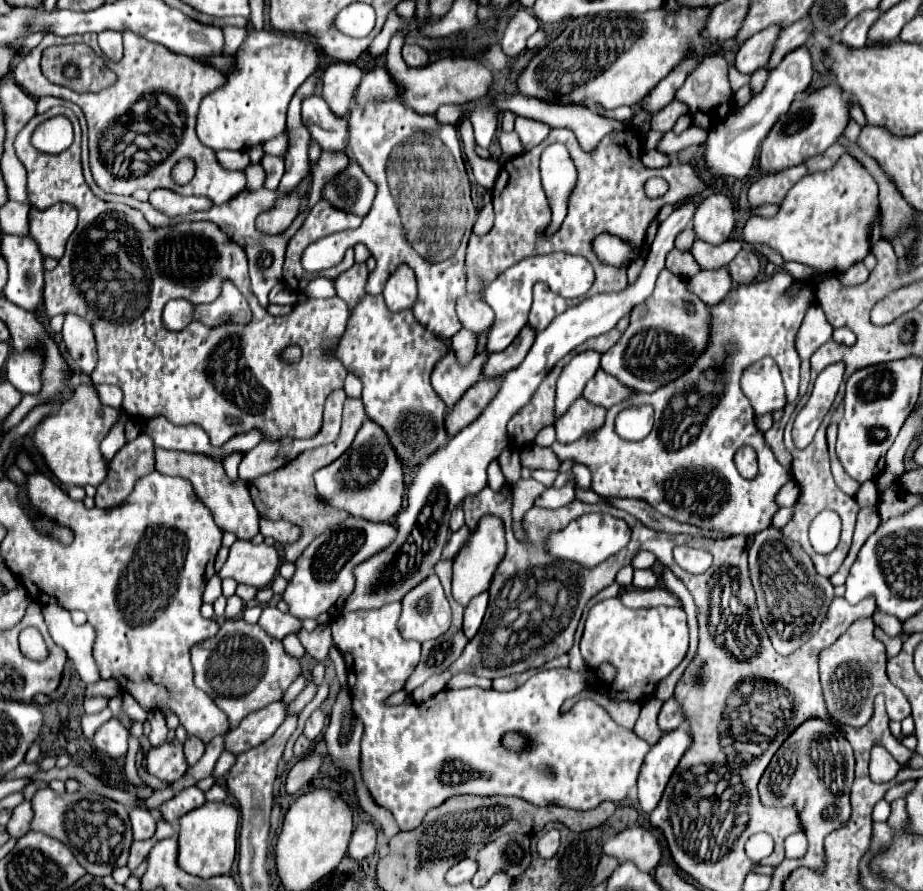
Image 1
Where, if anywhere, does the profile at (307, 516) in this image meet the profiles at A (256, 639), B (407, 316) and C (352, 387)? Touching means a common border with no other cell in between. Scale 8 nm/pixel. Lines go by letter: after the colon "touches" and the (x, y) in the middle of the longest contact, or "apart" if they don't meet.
A: apart
B: touches (364, 408)
C: touches (354, 398)

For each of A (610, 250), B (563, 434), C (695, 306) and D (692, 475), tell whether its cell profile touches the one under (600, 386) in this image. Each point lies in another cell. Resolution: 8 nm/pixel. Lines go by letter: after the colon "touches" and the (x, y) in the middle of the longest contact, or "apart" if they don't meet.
A: apart
B: touches (592, 403)
C: touches (616, 379)
D: touches (620, 402)

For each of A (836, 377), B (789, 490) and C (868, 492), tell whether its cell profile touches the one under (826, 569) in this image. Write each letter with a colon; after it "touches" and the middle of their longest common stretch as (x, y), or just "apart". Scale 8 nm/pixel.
A: touches (819, 425)
B: touches (799, 491)
C: touches (857, 502)

